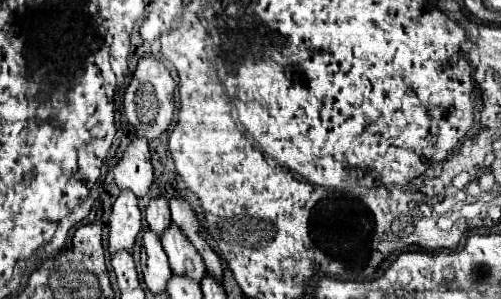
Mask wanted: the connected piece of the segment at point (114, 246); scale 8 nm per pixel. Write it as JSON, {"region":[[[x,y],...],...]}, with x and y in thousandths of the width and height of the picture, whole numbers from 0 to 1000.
{"region":[[[242,639],[242,652],[226,679],[226,706],[218,726],[218,839],[226,846],[238,833],[257,833],[261,846],[277,773],[277,666],[265,652],[265,639]]]}

